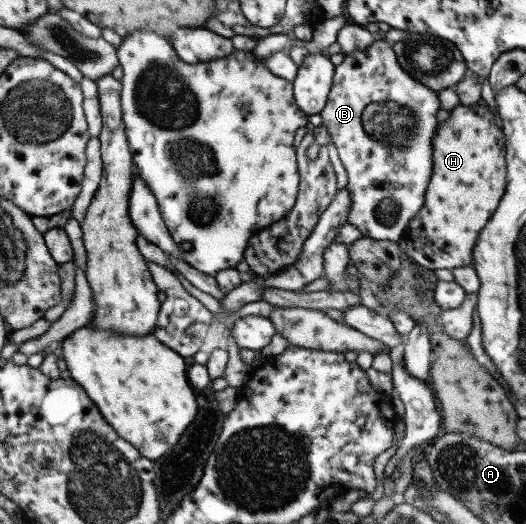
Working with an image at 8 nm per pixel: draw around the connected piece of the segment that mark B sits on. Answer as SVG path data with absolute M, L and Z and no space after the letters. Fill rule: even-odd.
M381 35L376 36L368 48L361 48L349 54L345 54L341 63L334 66L327 102L319 112L319 116L321 117L320 124L327 129L330 142L335 146L339 160L347 174L346 187L349 189L351 204L346 222L356 226L361 231L363 237L374 238L375 240L388 240L397 243L399 238L403 235L404 228L407 226L407 221L416 213L416 210L421 208L423 193L425 192L425 187L427 186L431 174L432 136L433 133L436 132L439 124L437 119L435 119L435 112L439 109L437 91L431 90L409 77L409 74L399 66L391 43L384 40Z

